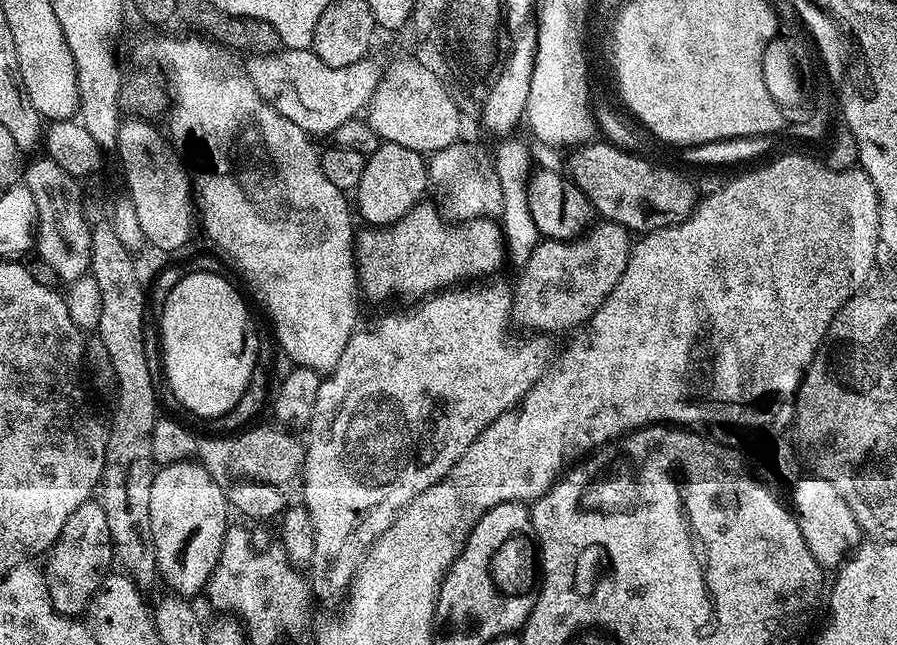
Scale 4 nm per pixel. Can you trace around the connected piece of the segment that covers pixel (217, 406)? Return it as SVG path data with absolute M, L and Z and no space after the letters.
M192 272L170 290L162 305L164 333L160 338L164 341L164 376L169 380L168 388L173 398L196 416L225 416L242 398L254 371L252 351L256 348L256 340L252 337L252 316L244 312L243 298L236 296L235 290L228 288L227 282L220 278L220 272Z

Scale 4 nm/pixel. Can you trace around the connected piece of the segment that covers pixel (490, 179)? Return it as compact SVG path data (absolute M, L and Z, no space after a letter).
M462 144L433 153L428 160L429 185L436 194L434 202L441 217L449 223L468 223L471 220L491 219L501 215L502 190L493 173L478 162Z

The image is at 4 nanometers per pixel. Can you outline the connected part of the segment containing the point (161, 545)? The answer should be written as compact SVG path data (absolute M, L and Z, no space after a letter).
M190 459L157 467L154 486L150 486L150 539L156 552L156 568L184 598L192 598L195 592L205 591L212 571L220 561L224 535L230 527L228 498L221 481L209 469L208 473L202 465L196 463L195 459Z

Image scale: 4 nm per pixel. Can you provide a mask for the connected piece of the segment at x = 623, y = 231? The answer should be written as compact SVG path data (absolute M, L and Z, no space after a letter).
M596 223L574 240L541 239L530 256L519 265L520 277L511 285L510 320L513 325L532 328L528 330L536 334L571 333L587 324L600 309L616 285L620 272L625 269L634 240L628 229L622 226Z

